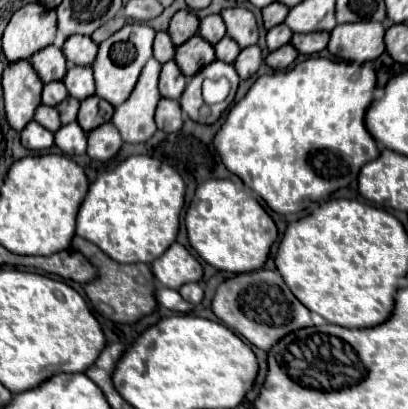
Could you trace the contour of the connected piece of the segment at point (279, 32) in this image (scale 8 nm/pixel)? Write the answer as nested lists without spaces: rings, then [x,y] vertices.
[[[279,24],[279,26],[273,26],[271,30],[267,30],[267,36],[265,36],[265,40],[267,40],[267,48],[269,50],[277,50],[277,48],[281,48],[283,44],[287,44],[289,40],[291,40],[291,30],[285,26],[285,24]]]

